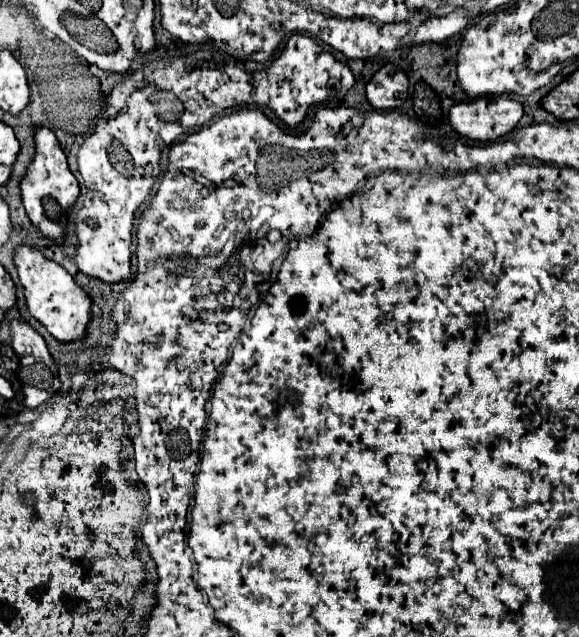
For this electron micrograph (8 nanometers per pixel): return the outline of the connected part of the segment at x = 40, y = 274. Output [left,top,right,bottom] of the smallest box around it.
[14,246,92,344]

